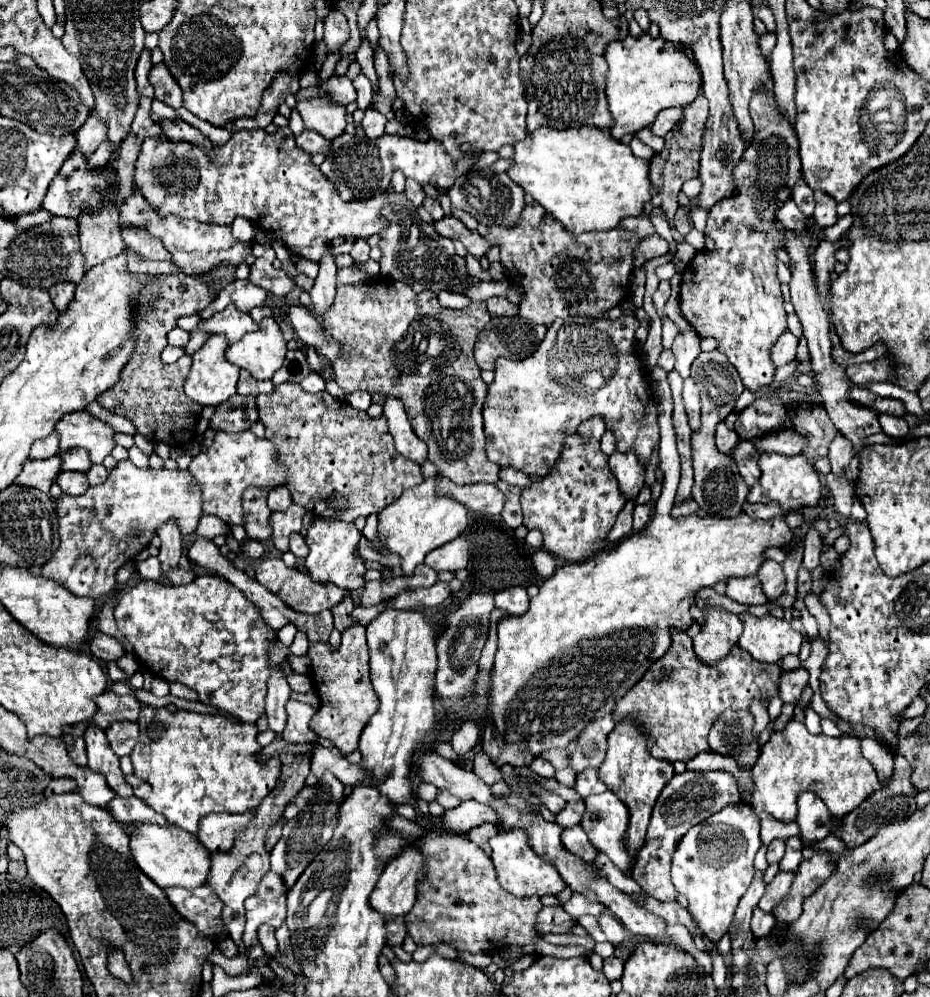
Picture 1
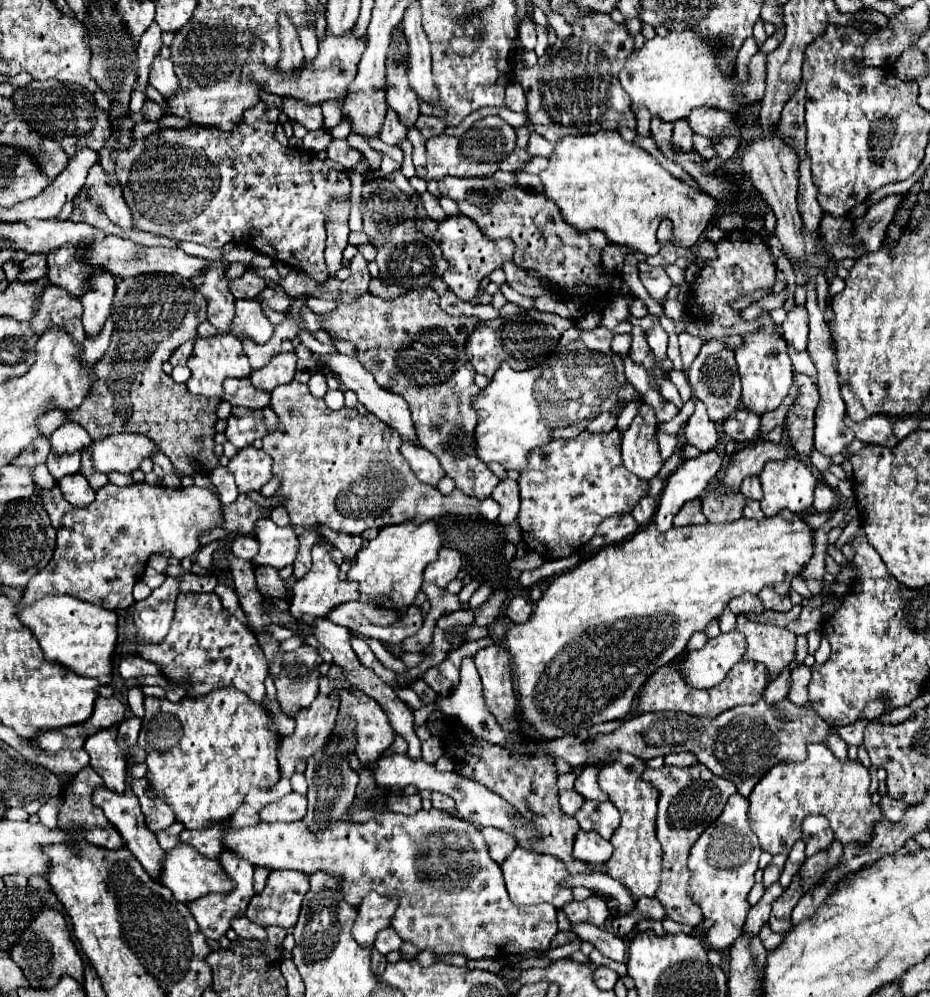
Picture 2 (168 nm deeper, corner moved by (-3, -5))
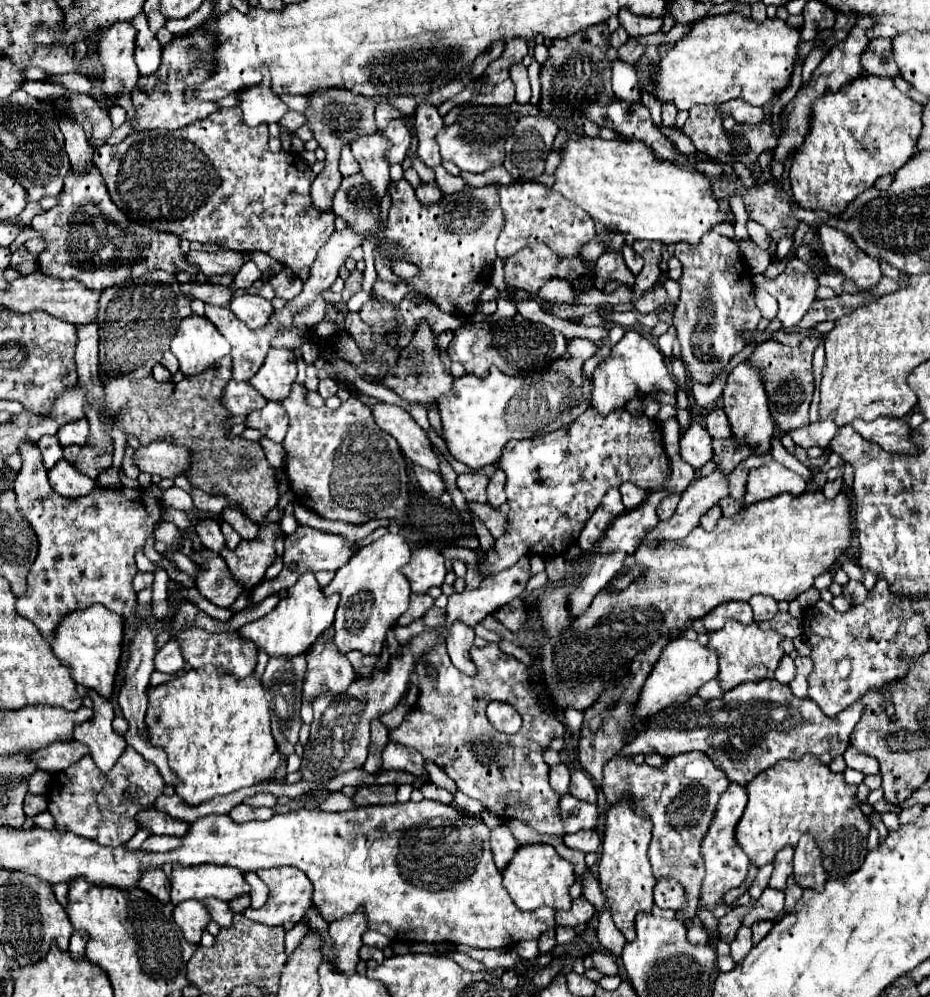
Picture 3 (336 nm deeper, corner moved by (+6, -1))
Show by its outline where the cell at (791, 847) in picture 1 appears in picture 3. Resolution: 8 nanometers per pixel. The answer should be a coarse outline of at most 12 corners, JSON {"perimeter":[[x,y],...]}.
{"perimeter":[[785,846],[773,860],[771,888],[785,890],[793,872],[793,848]]}

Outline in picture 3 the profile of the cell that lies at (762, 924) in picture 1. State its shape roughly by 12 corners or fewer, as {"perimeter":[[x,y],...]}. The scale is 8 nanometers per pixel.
{"perimeter":[[757,922],[753,928],[753,944],[759,944],[773,928],[773,922]]}

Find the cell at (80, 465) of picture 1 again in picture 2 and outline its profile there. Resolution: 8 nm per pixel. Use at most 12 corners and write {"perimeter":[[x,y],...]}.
{"perimeter":[[50,454],[46,466],[60,480],[80,472],[78,454]]}

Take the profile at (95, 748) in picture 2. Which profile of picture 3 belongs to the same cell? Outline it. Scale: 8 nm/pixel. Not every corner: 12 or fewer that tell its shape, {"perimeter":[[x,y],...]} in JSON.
{"perimeter":[[89,692],[95,716],[75,728],[73,738],[89,748],[107,774],[125,750],[111,728],[113,706]]}

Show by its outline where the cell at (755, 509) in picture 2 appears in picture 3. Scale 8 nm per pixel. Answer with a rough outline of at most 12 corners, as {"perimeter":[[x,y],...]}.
{"perimeter":[[731,496],[721,502],[723,516],[735,516],[743,510],[743,502]]}

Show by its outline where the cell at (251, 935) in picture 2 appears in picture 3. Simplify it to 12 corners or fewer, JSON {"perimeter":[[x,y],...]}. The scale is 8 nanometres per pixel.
{"perimeter":[[205,898],[203,904],[211,918],[229,928],[233,922],[233,910],[227,902],[217,898]]}

